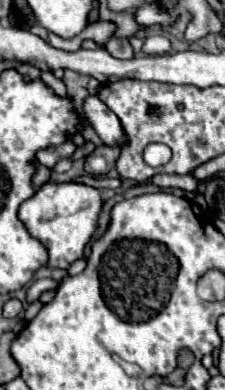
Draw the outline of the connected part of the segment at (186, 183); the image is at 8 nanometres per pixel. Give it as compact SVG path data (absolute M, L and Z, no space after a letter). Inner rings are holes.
M154 175L152 179L144 181L144 185L160 185L160 187L178 187L184 191L196 191L198 181L192 175Z

